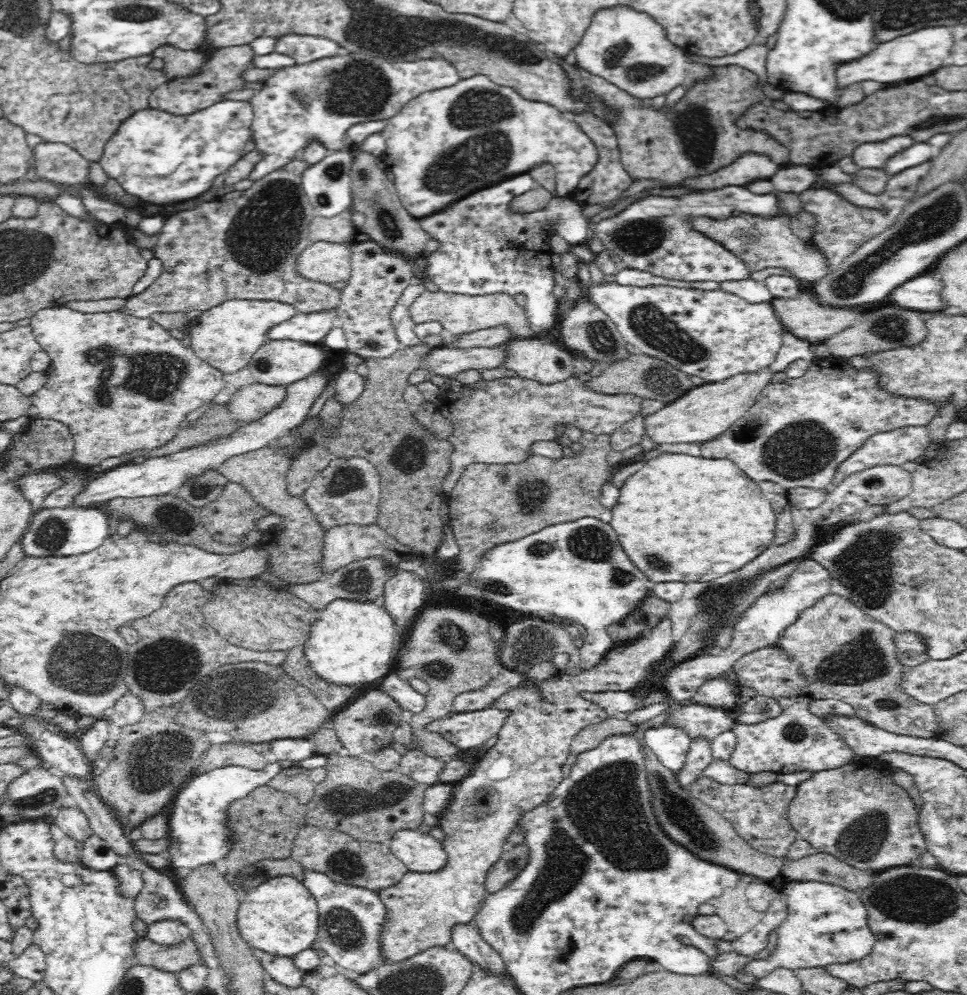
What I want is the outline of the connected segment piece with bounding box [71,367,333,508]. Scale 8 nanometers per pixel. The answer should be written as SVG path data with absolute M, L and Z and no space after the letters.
M320 368L308 378L297 380L296 383L286 386L288 391L286 400L282 402L280 407L276 407L268 415L262 416L260 420L255 420L247 425L240 425L229 432L227 436L204 441L203 444L192 446L192 448L180 449L178 452L168 453L166 456L146 458L142 463L132 464L128 462L127 464L121 464L117 468L104 472L100 478L86 482L82 492L73 499L71 506L99 508L101 507L100 502L105 504L112 498L176 495L178 489L184 486L186 482L194 478L200 478L208 471L217 470L230 457L264 448L298 426L308 416L314 400L320 398L326 386L332 382L333 379L328 377L326 368Z

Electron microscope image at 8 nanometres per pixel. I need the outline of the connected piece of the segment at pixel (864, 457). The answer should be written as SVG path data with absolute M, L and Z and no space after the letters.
M902 427L890 432L879 432L874 436L870 436L868 440L844 463L838 468L837 475L834 475L833 482L830 484L829 489L833 486L838 486L846 476L873 468L880 464L894 464L902 466L906 461L916 460L924 453L928 446L933 446L935 443L931 440L928 434L927 427Z

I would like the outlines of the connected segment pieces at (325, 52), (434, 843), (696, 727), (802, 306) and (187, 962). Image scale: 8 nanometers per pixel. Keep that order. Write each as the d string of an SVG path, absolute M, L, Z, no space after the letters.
M282 34L276 38L274 51L294 58L296 64L318 60L319 57L348 53L349 50L333 40L314 35Z
M402 829L387 845L408 871L436 872L447 863L448 855L443 844L428 833Z
M677 701L665 712L668 713L665 724L686 730L691 740L702 736L712 742L719 734L730 730L736 722L723 709L697 703L686 706Z
M801 293L800 296L789 299L773 298L770 302L773 304L785 331L813 344L822 343L834 334L842 332L846 326L851 326L857 320L868 318L868 314L858 314L856 310L820 304L812 294L808 293Z
M144 937L133 944L136 965L153 965L166 972L180 972L200 962L200 953L192 937L178 945L159 945Z

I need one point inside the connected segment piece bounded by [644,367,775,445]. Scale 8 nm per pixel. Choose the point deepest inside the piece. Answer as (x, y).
(703, 413)

